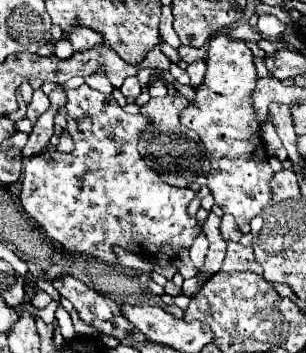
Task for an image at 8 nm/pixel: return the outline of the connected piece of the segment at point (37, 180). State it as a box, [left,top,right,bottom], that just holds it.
[21,85,202,265]

